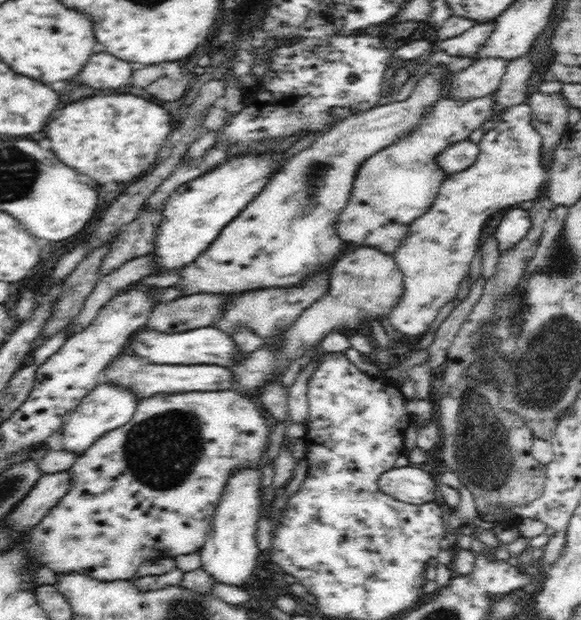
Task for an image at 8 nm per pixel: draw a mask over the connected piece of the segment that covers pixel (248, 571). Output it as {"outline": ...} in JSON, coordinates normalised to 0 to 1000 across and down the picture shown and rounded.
{"outline":[[[423,752],[410,755],[391,769],[379,808],[365,829],[361,853],[353,877],[346,882],[348,913],[373,940],[408,947],[423,947],[441,918],[444,897],[449,894],[441,877],[441,853],[451,815],[451,794],[448,753]]]}

